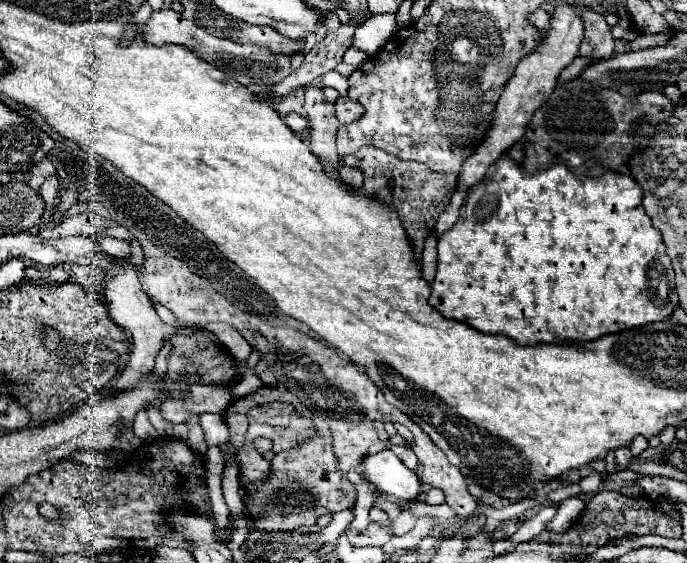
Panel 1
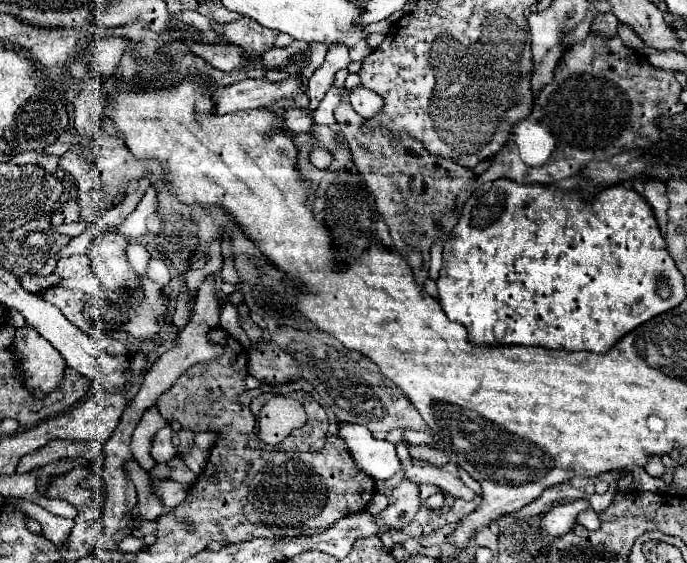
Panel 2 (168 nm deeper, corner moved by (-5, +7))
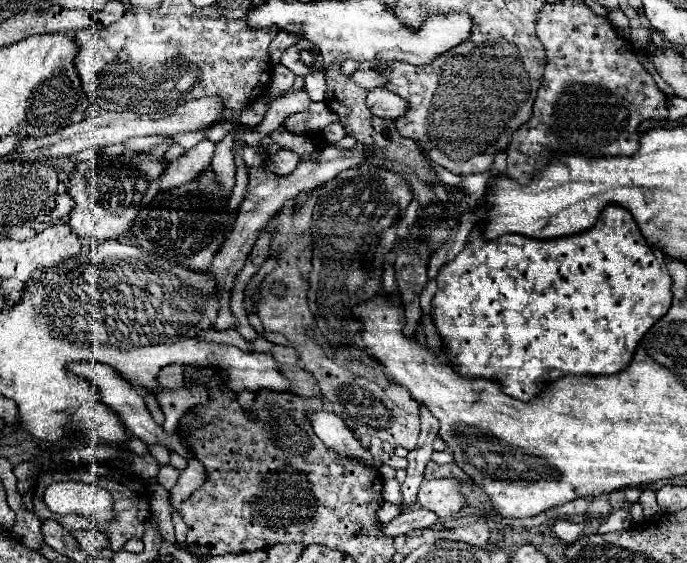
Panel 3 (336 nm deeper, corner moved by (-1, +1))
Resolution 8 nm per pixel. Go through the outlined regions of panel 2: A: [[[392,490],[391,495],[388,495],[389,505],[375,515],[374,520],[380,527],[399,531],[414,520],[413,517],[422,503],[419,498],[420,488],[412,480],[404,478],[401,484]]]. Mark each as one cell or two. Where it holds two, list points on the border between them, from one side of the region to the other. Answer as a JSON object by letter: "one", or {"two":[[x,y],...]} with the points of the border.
{"A":"one"}

